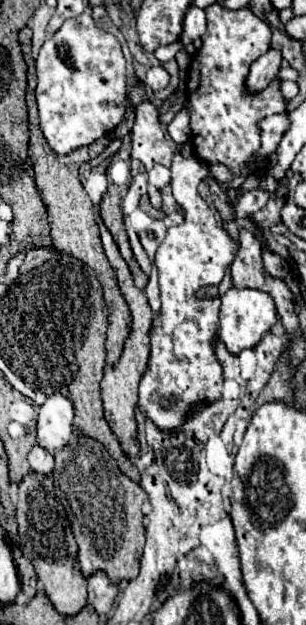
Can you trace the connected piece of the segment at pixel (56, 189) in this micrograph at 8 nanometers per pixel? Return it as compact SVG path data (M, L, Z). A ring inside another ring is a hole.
M23 26L19 30L19 42L21 42L21 50L23 50L23 58L27 62L27 112L29 112L29 156L33 160L33 170L35 170L35 182L37 182L37 190L43 198L43 204L47 208L47 222L51 228L51 240L53 246L63 252L63 254L71 254L75 258L79 258L81 262L85 262L87 266L91 266L103 286L103 296L105 296L105 304L109 310L109 328L107 328L107 364L115 364L121 356L125 338L129 336L131 330L131 314L127 308L125 298L119 292L117 286L117 278L113 268L109 266L105 254L103 254L103 246L101 246L101 238L99 238L99 228L95 222L95 210L93 210L93 202L89 198L89 194L85 192L83 184L79 182L77 176L77 168L90 158L99 155L104 148L109 145L111 138L104 135L92 145L89 146L89 154L87 148L77 148L69 154L57 154L49 148L49 144L43 138L43 132L39 128L39 116L37 116L37 102L35 102L35 62L31 58L31 30L29 26Z

